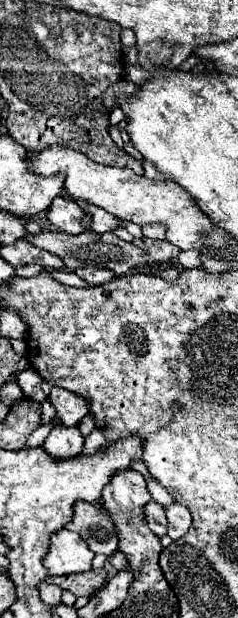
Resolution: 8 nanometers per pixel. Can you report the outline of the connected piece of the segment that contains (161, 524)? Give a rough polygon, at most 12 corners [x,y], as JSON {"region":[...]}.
{"region":[[147,503],[147,521],[157,537],[167,535],[163,505]]}

